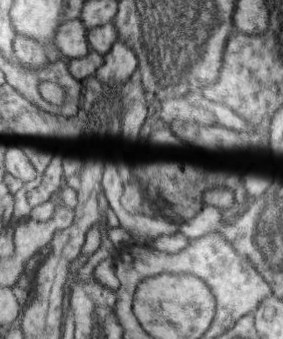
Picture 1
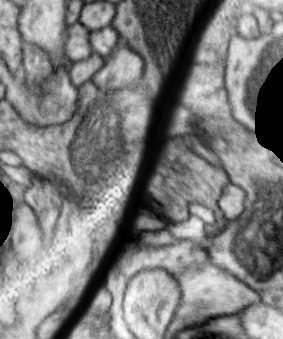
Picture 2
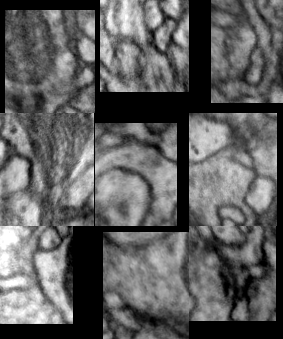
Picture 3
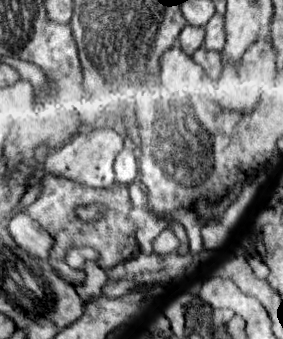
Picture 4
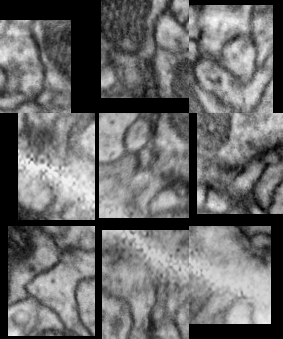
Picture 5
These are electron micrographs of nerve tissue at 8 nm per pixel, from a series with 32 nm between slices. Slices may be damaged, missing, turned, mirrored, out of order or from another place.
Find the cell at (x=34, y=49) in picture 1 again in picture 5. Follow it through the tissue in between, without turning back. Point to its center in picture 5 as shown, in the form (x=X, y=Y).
(x=238, y=58)

